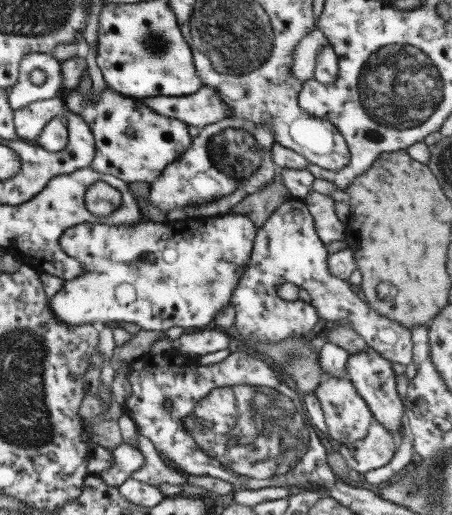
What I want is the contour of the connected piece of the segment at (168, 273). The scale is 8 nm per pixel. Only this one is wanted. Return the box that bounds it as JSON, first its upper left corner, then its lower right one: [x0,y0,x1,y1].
[48,216,256,332]

